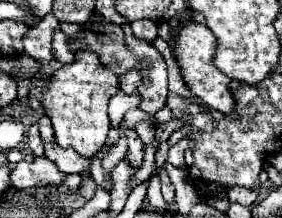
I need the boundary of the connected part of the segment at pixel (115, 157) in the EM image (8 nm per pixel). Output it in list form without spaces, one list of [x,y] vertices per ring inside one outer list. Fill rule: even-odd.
[[[121,133],[121,137],[119,137],[119,143],[107,153],[107,157],[101,161],[103,163],[103,169],[107,171],[107,173],[111,173],[111,169],[125,157],[125,151],[127,151],[127,139],[125,139],[125,133]]]

